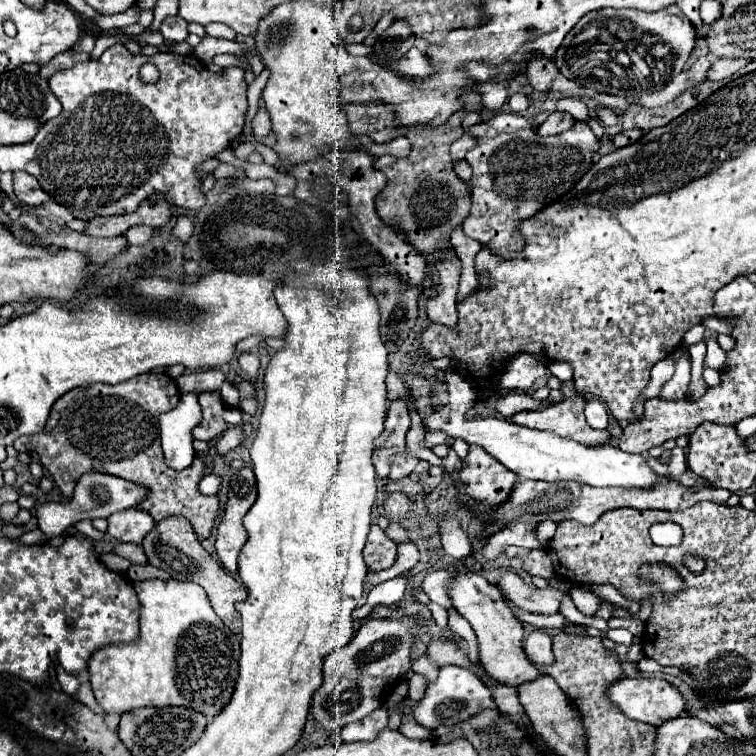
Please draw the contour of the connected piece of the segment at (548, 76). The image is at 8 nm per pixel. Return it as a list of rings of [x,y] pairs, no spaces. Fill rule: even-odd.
[[[535,55],[533,59],[529,59],[525,73],[527,73],[527,79],[529,79],[529,83],[535,91],[549,91],[551,81],[557,73],[557,67],[555,67],[553,59],[547,59],[547,57],[541,57],[541,55],[537,59],[537,55]]]

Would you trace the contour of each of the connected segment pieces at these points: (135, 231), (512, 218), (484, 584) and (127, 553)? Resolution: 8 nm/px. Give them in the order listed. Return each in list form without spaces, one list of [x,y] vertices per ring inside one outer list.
[[[135,225],[125,235],[131,245],[145,245],[153,237],[153,229],[147,225]]]
[[[497,113],[493,119],[469,127],[477,137],[477,147],[467,153],[473,169],[473,205],[463,223],[463,233],[491,247],[501,257],[511,257],[523,239],[519,239],[519,219],[527,219],[541,211],[547,203],[565,195],[575,181],[591,167],[591,157],[599,149],[599,139],[593,135],[587,121],[575,121],[573,127],[561,135],[539,137],[533,125],[515,113]]]
[[[449,567],[451,573],[455,573],[455,583],[449,587],[449,595],[451,595],[451,601],[453,601],[453,607],[471,623],[475,635],[477,635],[477,641],[479,641],[479,659],[485,667],[485,671],[499,683],[503,685],[509,685],[509,687],[519,687],[527,681],[533,681],[539,677],[539,669],[535,665],[531,665],[531,661],[527,659],[525,651],[523,651],[523,625],[521,621],[511,613],[507,601],[499,595],[499,589],[495,585],[491,585],[483,575],[479,573],[473,573],[469,569],[453,569]]]
[[[119,543],[115,549],[113,549],[119,557],[125,557],[129,559],[133,565],[147,565],[147,555],[143,551],[141,545],[133,545],[133,543]]]

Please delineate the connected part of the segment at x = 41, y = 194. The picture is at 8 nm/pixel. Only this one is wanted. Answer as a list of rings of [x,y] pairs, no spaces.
[[[15,171],[13,173],[13,191],[17,195],[17,199],[25,205],[31,205],[31,207],[37,207],[45,201],[49,201],[51,197],[39,187],[39,183],[29,175],[29,173],[23,173],[23,171]]]

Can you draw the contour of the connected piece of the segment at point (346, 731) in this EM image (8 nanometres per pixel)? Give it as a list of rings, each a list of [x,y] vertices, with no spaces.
[[[383,705],[375,709],[371,715],[349,723],[347,727],[341,727],[341,739],[343,741],[373,741],[381,729],[385,729],[389,723],[389,709]]]

